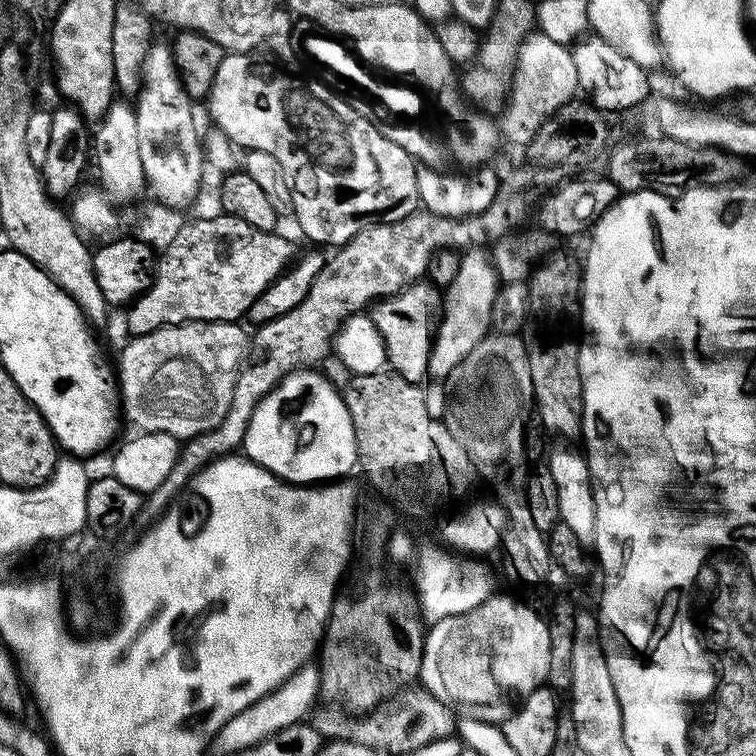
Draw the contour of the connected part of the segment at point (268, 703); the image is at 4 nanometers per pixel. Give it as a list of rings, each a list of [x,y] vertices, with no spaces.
[[[306,663],[271,696],[265,696],[263,700],[242,710],[242,714],[230,718],[230,722],[226,722],[226,726],[220,731],[219,739],[224,740],[226,751],[242,754],[248,748],[258,746],[263,740],[269,740],[271,736],[286,730],[291,724],[301,723],[313,711],[317,703],[315,700],[319,696],[319,668],[315,663]]]

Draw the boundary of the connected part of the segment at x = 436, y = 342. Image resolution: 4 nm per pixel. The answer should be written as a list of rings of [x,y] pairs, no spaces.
[[[468,250],[463,253],[456,277],[448,284],[448,292],[442,296],[442,315],[428,354],[427,367],[447,370],[458,362],[469,359],[476,343],[490,332],[492,307],[498,291],[498,277],[492,266],[489,253],[484,250]]]

